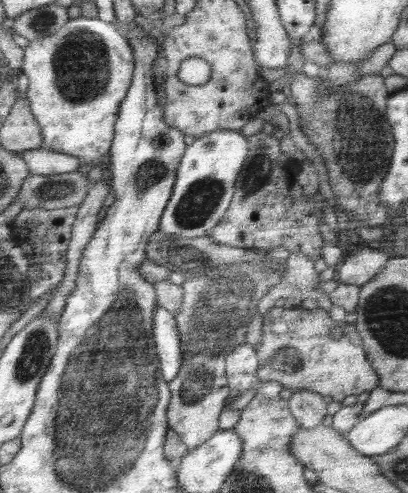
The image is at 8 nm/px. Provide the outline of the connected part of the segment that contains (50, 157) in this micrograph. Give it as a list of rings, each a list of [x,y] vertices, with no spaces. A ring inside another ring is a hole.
[[[39,148],[21,153],[27,163],[31,165],[34,175],[56,175],[59,173],[74,173],[79,171],[83,163],[77,156],[55,151],[53,149]]]

